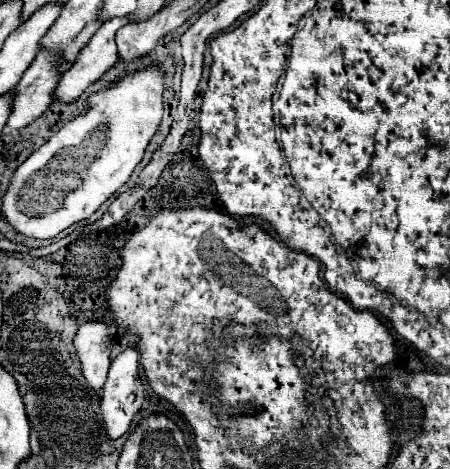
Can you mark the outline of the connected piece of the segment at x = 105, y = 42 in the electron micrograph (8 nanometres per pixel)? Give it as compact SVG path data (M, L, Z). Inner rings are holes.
M124 18L108 20L102 24L96 34L90 38L88 46L80 52L76 64L64 72L60 82L56 84L52 96L60 104L70 104L76 102L82 92L96 82L106 70L110 70L116 62L116 44L114 44L114 34L120 26L128 24Z

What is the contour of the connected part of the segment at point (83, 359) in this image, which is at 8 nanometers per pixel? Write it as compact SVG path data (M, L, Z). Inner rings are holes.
M84 322L74 336L74 354L80 360L82 374L94 392L100 392L110 368L110 328L104 322Z

